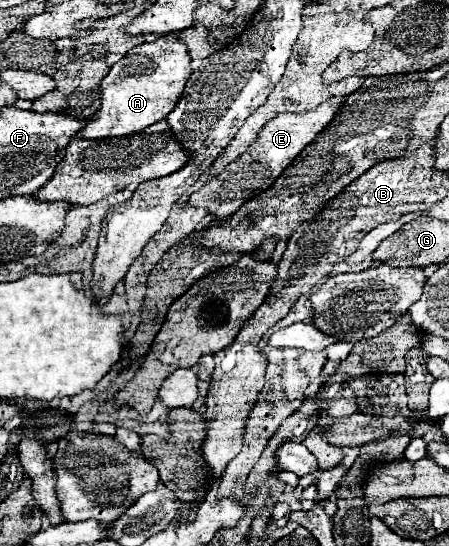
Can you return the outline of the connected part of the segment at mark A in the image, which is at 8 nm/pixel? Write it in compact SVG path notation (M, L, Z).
M162 35L154 43L142 43L130 49L100 83L100 109L86 121L76 137L104 139L122 137L164 119L178 103L184 83L190 77L190 57L186 45L176 35Z

